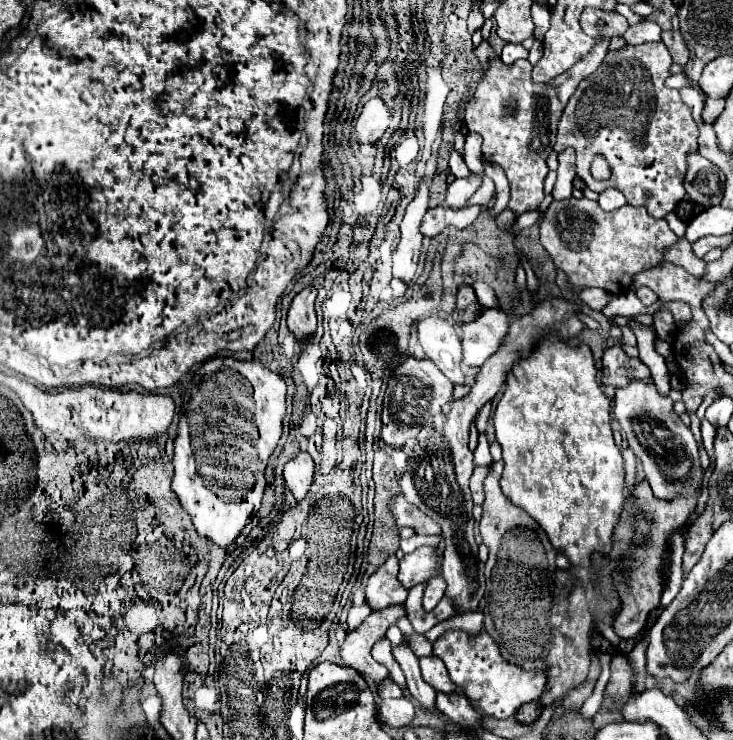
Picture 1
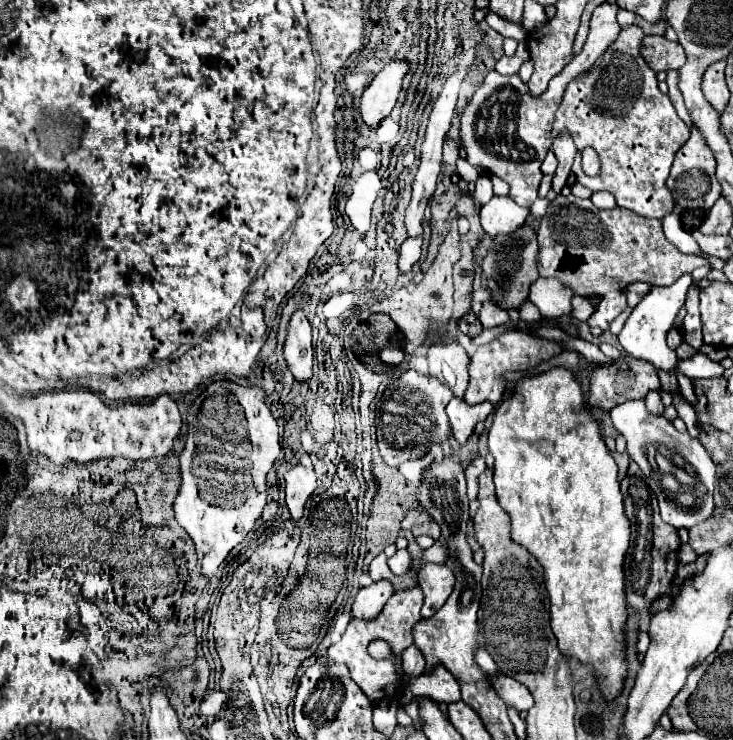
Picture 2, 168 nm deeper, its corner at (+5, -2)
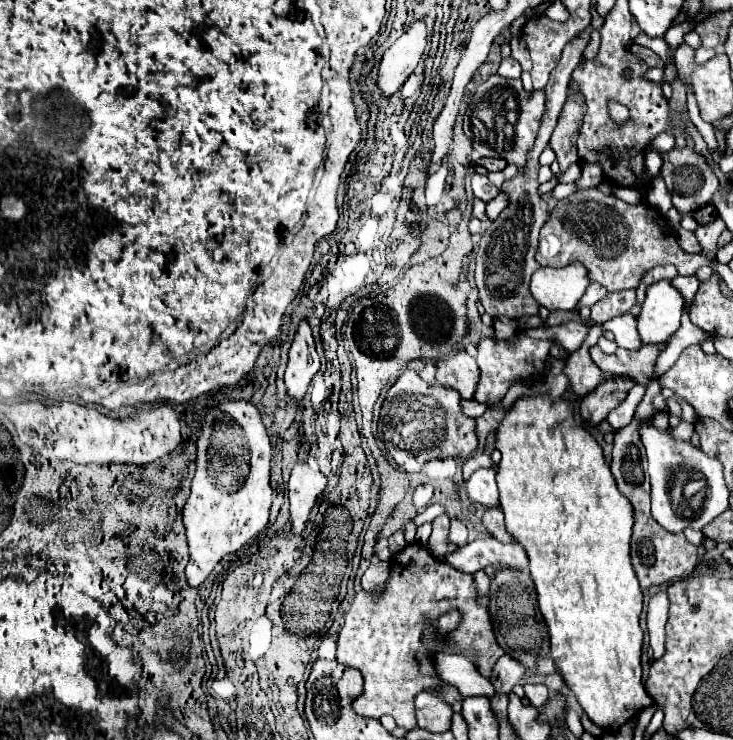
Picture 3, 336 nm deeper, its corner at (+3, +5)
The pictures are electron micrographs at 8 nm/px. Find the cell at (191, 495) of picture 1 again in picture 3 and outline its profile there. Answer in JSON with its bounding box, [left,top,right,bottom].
[183,400,273,586]

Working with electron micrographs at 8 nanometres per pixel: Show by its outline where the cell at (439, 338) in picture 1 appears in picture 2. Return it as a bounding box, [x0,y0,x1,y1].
[427,341,469,399]

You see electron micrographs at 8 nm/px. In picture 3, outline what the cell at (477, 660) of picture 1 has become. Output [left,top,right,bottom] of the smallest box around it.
[525,684,549,708]

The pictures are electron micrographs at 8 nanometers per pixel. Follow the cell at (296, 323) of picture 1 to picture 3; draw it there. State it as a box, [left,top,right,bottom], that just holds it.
[285,318,319,400]

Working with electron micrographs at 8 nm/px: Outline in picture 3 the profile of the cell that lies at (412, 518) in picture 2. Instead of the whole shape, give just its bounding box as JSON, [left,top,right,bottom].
[427,514,455,558]

